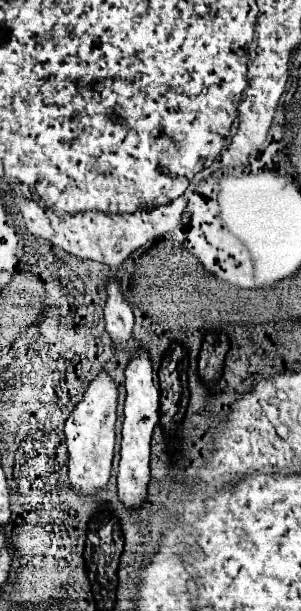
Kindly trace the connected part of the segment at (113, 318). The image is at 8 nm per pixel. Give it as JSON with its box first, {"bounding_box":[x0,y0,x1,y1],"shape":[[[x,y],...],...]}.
{"bounding_box":[104,282,134,350],"shape":[[[116,282],[108,284],[108,300],[106,300],[104,316],[106,316],[106,332],[112,340],[114,350],[126,348],[128,342],[132,340],[134,314]]]}

